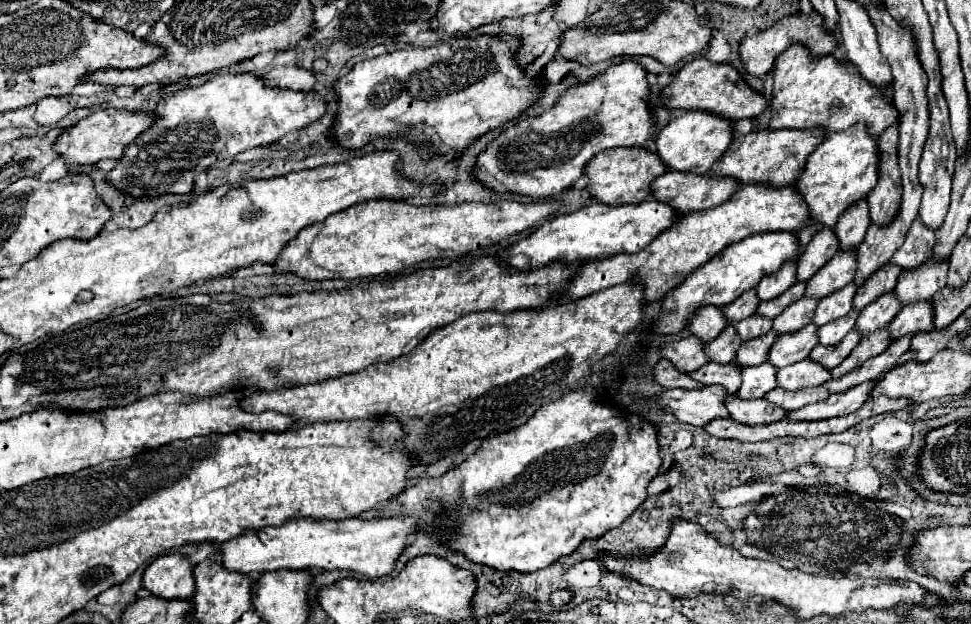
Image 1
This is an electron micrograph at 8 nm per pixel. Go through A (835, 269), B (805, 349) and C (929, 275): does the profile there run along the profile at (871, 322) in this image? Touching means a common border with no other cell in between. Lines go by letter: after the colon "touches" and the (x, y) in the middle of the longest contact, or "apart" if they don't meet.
A: apart
B: apart
C: touches (897, 297)

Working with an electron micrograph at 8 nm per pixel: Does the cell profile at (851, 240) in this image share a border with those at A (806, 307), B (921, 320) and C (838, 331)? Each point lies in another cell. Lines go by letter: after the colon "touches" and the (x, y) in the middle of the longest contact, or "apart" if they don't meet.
A: apart
B: apart
C: apart

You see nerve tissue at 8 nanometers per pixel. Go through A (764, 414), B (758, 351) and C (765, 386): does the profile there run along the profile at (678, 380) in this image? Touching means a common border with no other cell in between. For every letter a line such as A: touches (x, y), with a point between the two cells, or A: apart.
A: apart
B: apart
C: apart

